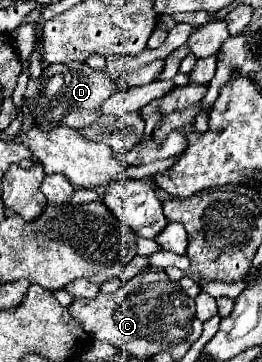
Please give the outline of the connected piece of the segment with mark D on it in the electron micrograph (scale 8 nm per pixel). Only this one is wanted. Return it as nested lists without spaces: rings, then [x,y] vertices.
[[[56,63],[46,65],[42,75],[28,81],[24,91],[24,101],[28,103],[30,115],[40,129],[50,131],[56,125],[66,125],[72,129],[88,127],[100,119],[100,105],[104,99],[114,95],[116,83],[108,79],[102,71],[88,69],[86,63]]]

